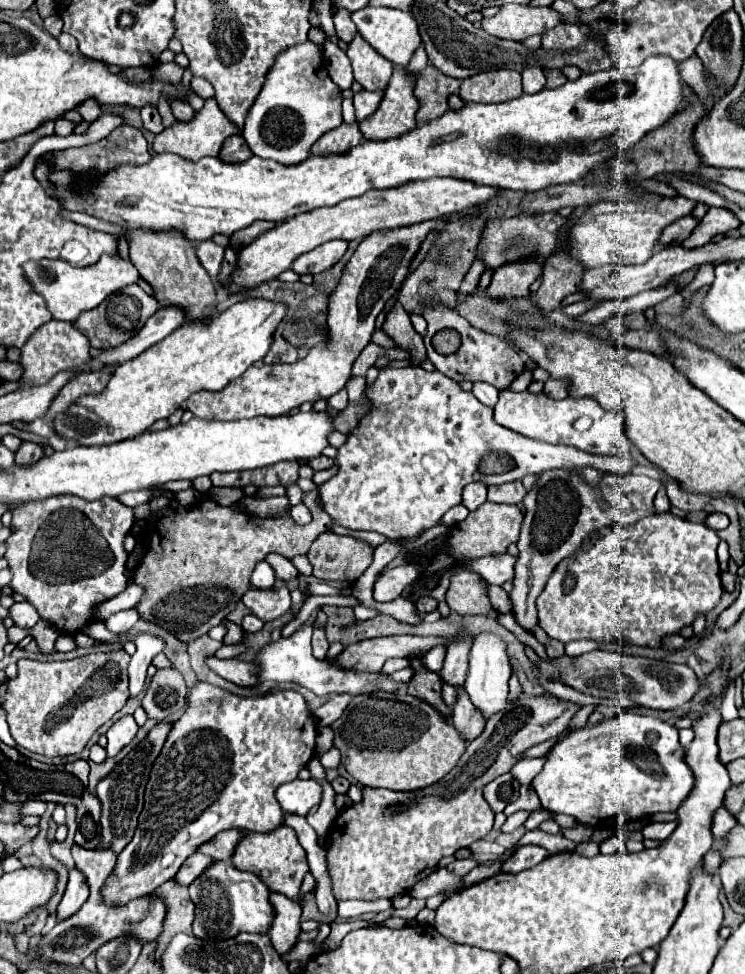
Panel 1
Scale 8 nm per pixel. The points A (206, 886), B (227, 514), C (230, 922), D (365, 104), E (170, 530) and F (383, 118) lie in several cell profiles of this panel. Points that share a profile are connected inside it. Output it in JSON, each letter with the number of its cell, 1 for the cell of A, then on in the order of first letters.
{"A":1,"B":2,"C":1,"D":3,"E":2,"F":4}

